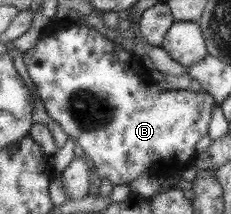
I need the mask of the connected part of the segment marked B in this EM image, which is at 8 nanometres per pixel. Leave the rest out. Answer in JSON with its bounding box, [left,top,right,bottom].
[19,25,215,187]

